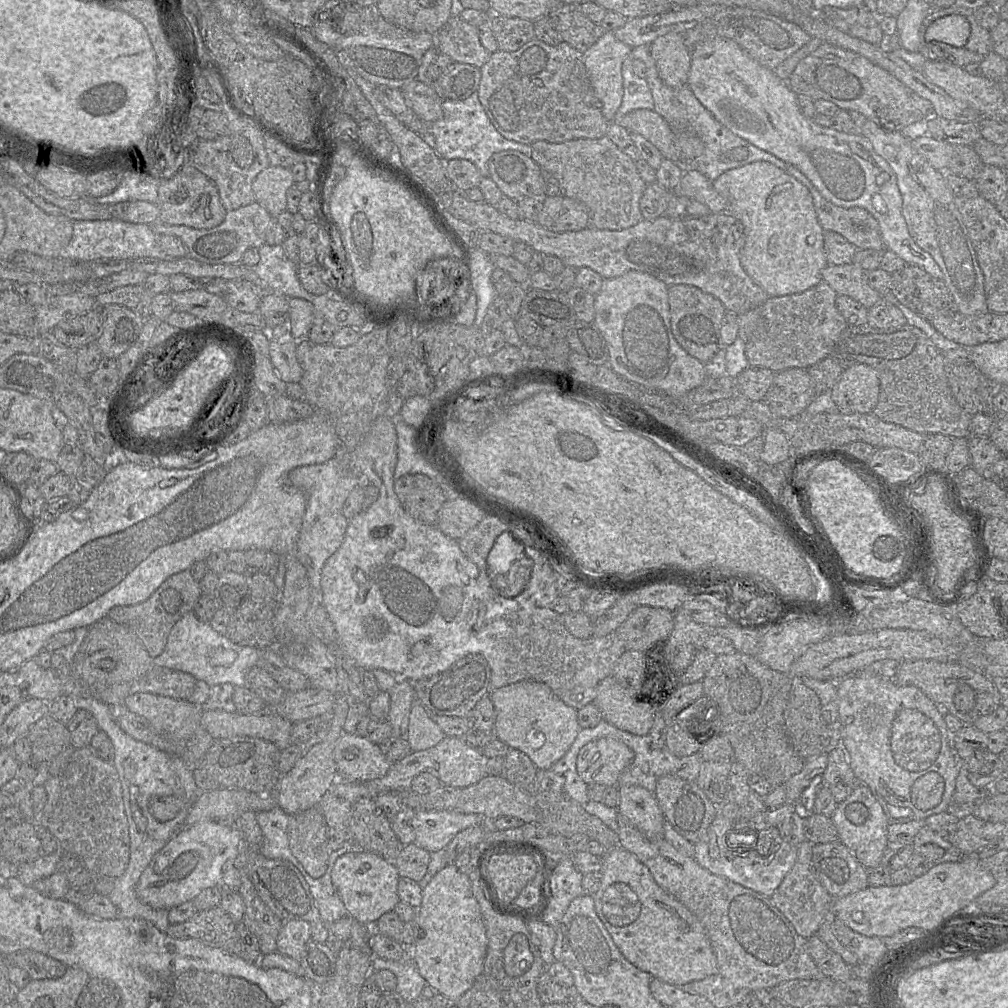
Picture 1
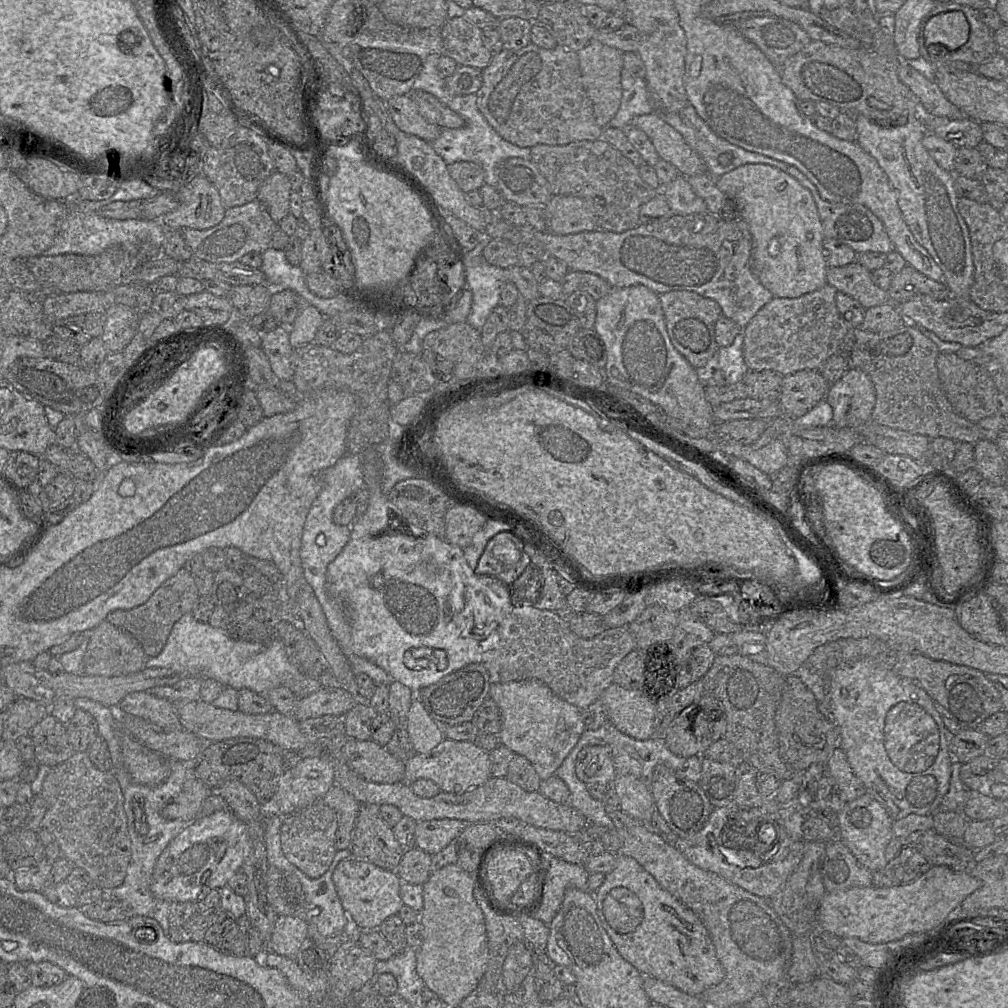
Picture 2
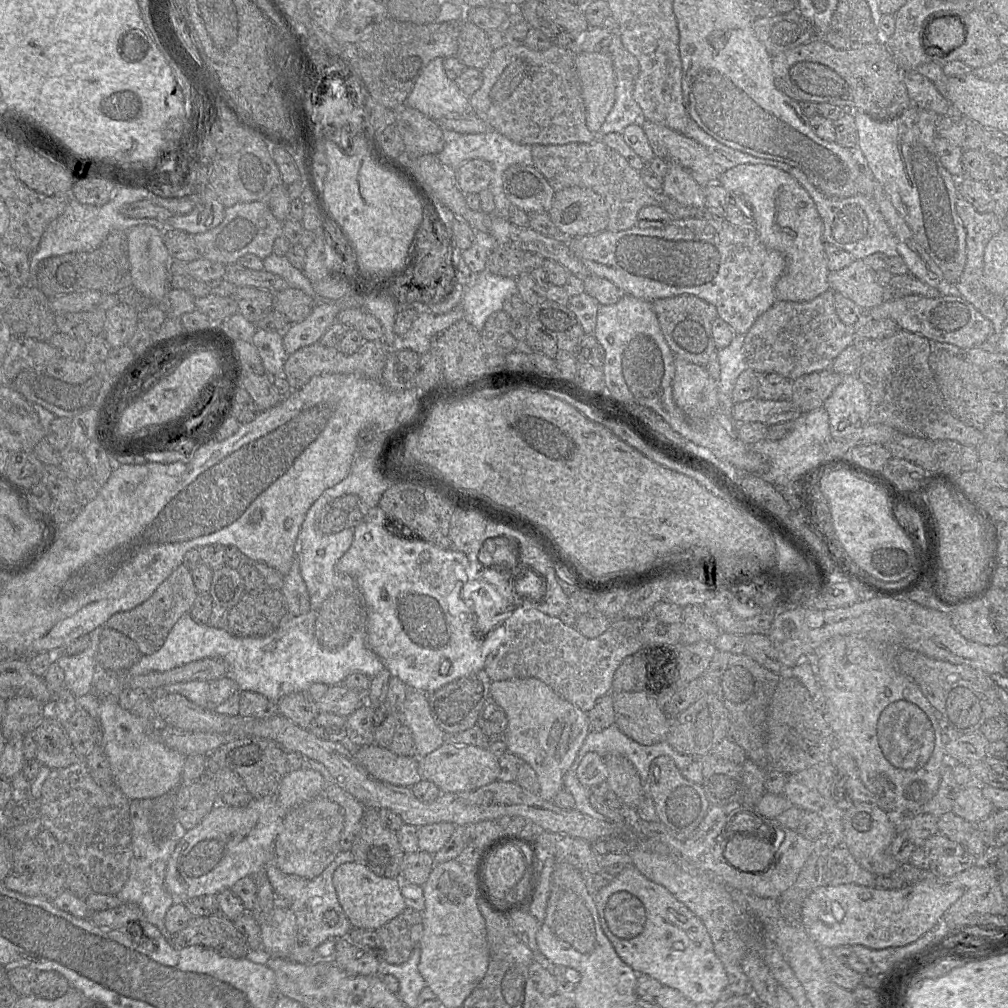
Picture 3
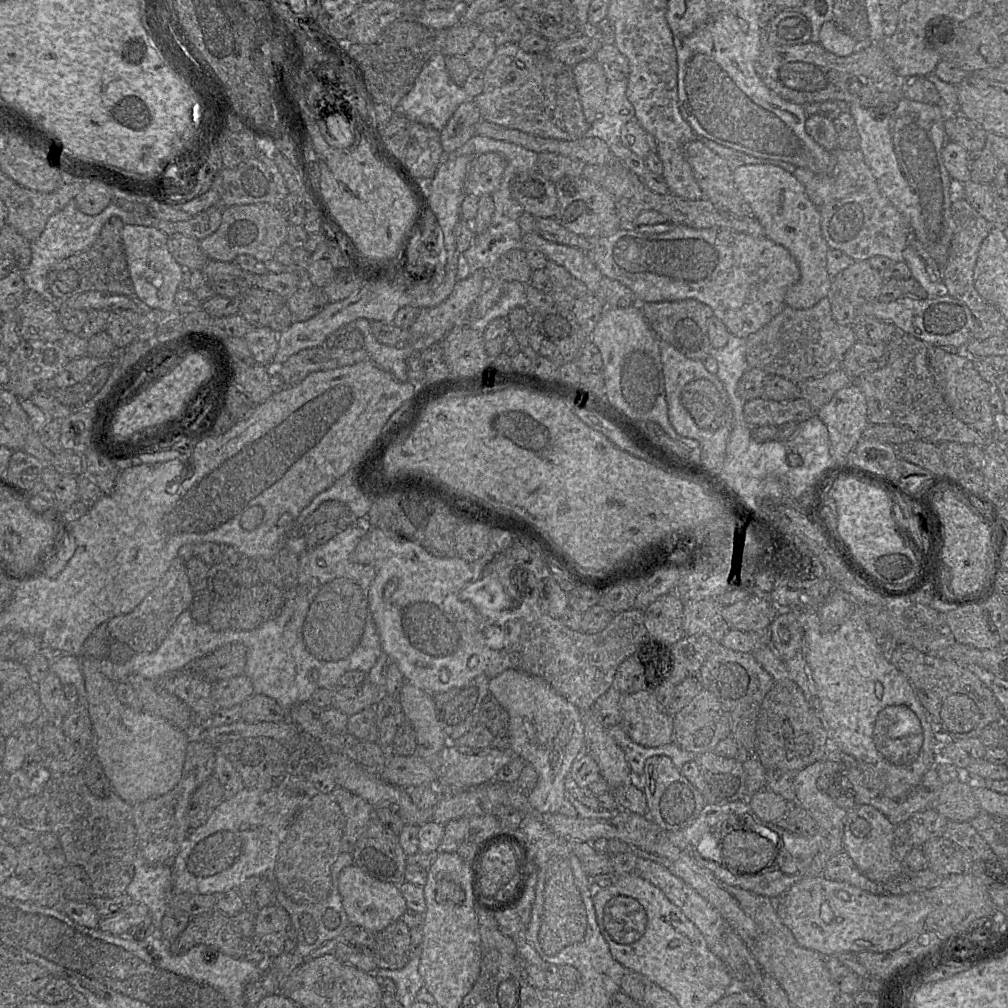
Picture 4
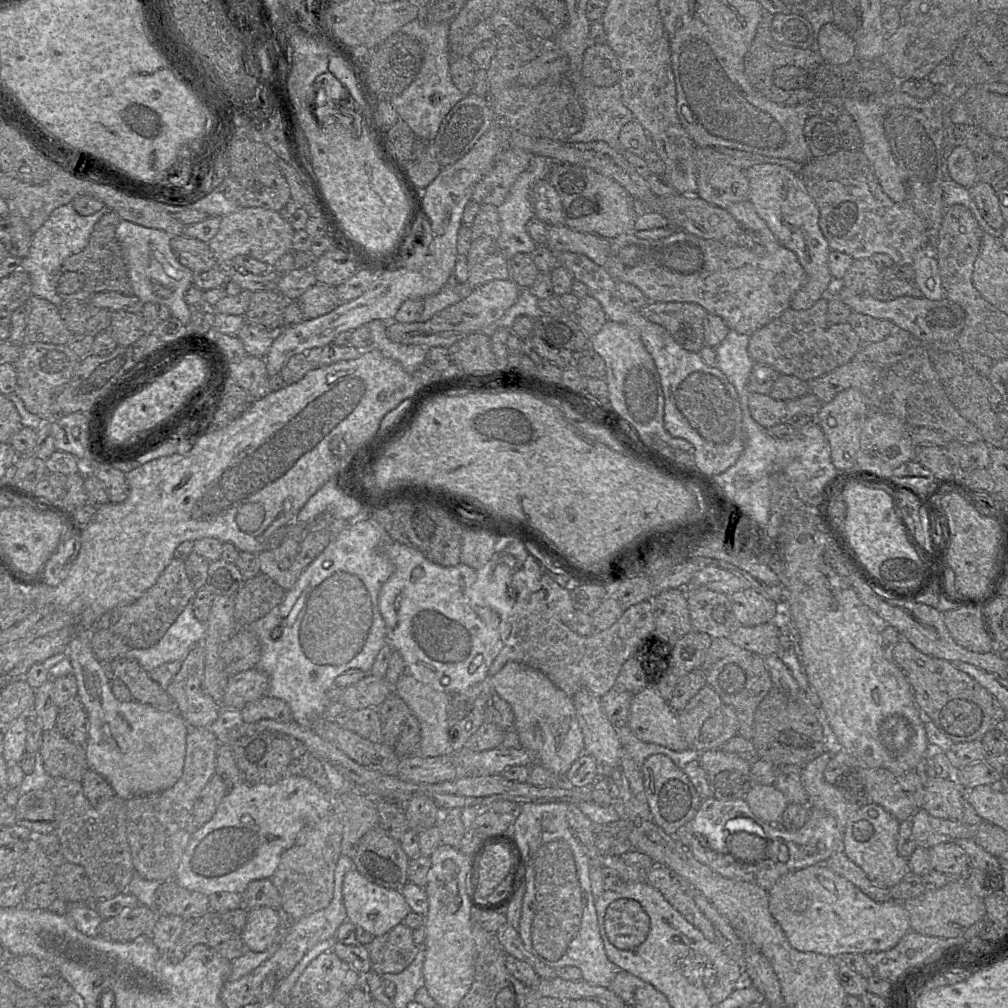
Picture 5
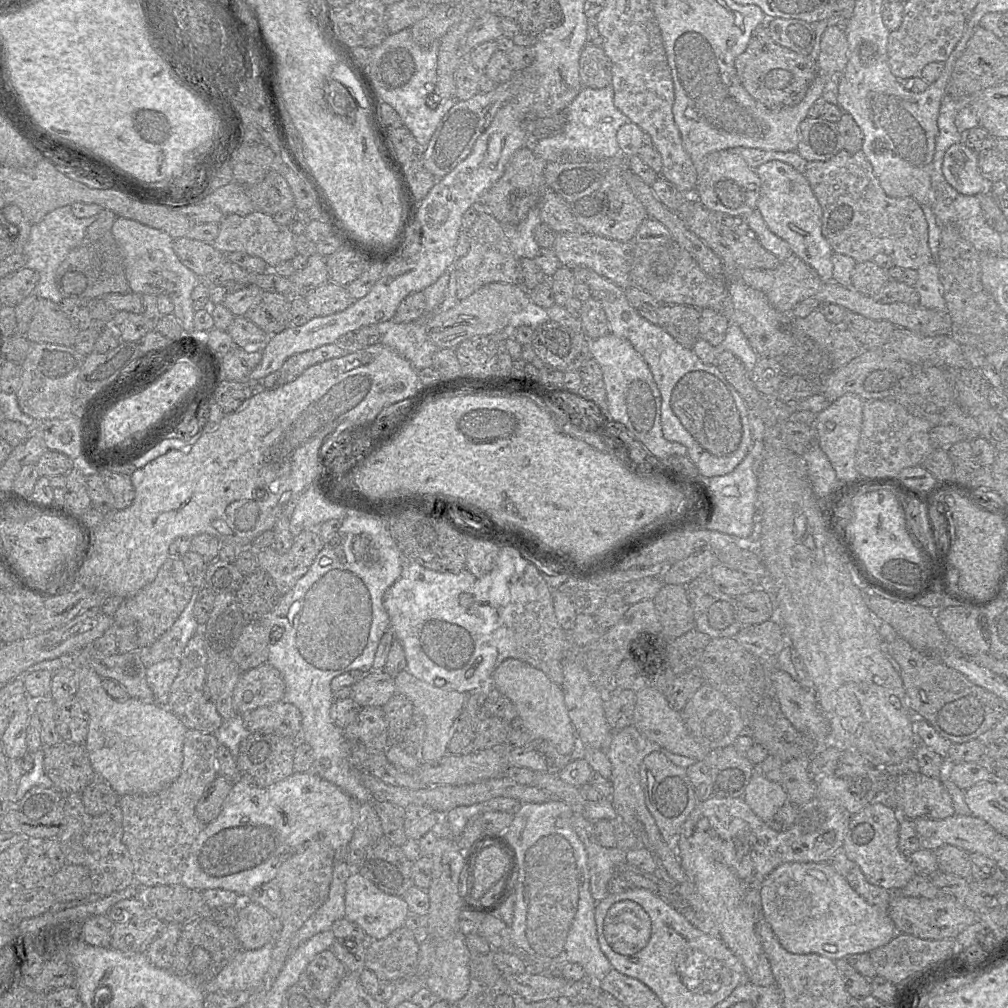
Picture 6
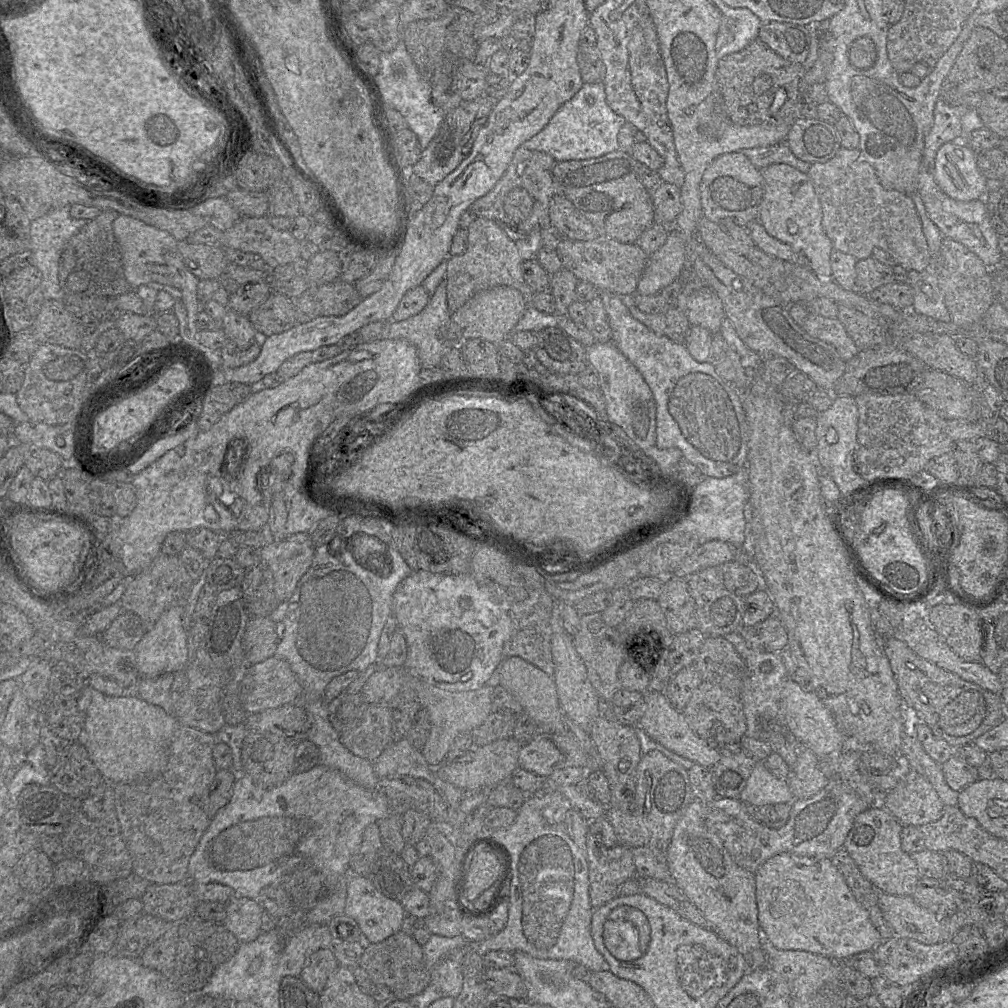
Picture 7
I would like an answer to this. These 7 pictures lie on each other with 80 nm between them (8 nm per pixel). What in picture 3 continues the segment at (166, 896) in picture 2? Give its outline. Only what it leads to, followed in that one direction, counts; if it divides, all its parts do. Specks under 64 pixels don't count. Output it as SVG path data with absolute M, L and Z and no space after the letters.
M276 798L252 799L249 804L244 807L230 807L222 803L218 803L212 808L208 815L194 828L182 831L182 837L178 840L176 847L171 854L165 874L165 887L167 891L172 894L176 901L186 900L193 897L218 894L225 889L230 889L239 879L245 876L252 876L261 869L266 868L270 861L274 861L274 844L279 834L279 827L281 826L284 817L288 810L284 809L276 800Z

